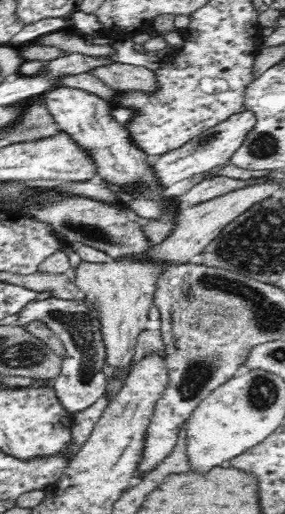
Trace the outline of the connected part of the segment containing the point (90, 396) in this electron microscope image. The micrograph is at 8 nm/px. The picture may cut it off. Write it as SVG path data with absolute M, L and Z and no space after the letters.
M51 297L44 301L34 300L19 311L18 323L25 328L32 321L39 321L50 328L66 348L60 375L54 378L52 386L63 408L72 414L96 403L105 393L107 377L102 371L106 365L106 346L103 344L101 323L94 306L86 299L64 301Z

